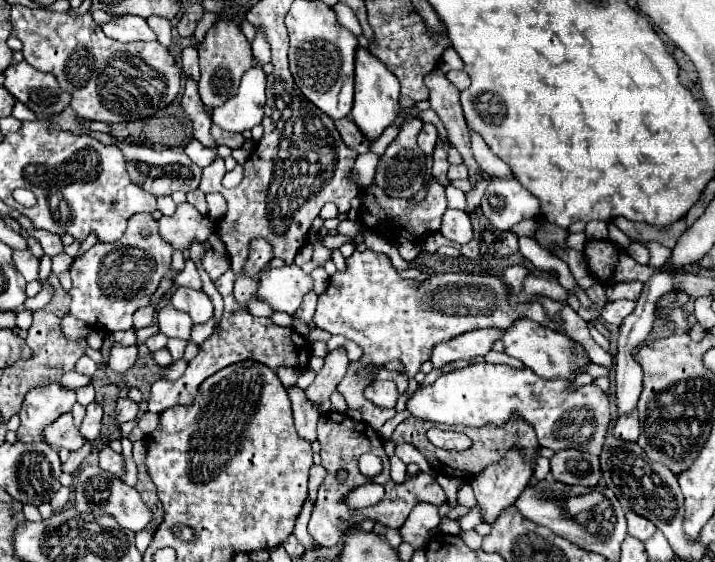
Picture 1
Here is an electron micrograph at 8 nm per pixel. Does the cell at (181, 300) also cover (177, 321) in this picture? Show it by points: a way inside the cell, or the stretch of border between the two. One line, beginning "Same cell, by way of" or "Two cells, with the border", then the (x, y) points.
Two cells, with the border (170, 305), (173, 306), (175, 310), (186, 312), (191, 317), (191, 320), (193, 321), (194, 325)

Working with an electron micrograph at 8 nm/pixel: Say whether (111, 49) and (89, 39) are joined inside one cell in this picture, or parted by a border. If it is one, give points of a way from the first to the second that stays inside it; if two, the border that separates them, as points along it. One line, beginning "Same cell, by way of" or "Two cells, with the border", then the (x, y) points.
Same cell, by way of (96, 50)

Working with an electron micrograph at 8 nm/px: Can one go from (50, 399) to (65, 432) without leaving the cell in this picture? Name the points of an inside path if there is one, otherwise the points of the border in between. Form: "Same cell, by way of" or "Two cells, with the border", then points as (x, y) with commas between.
Two cells, with the border (44, 441), (42, 431), (50, 423), (53, 423), (57, 418), (59, 418), (61, 414), (66, 414), (67, 412), (71, 413)

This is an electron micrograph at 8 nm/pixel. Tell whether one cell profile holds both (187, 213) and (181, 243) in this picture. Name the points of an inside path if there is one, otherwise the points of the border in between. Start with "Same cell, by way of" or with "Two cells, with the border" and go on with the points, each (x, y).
Same cell, by way of (184, 228)

